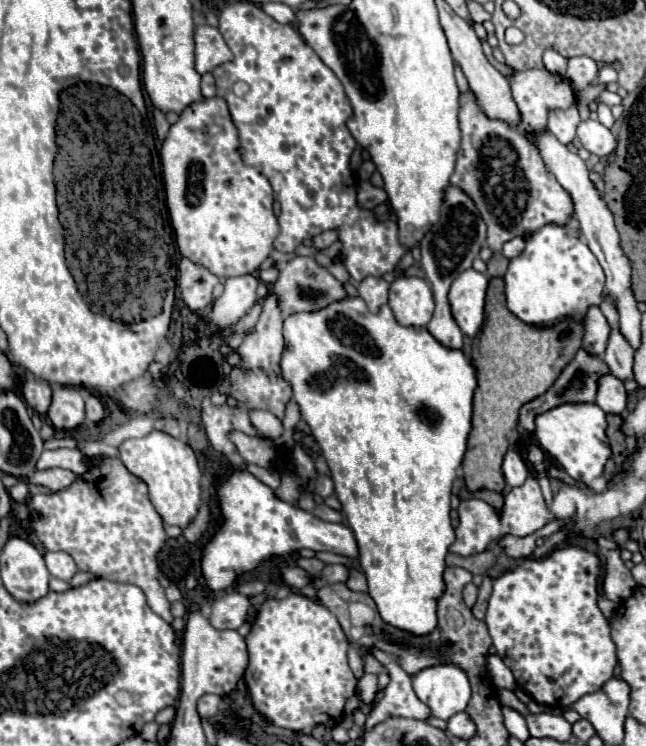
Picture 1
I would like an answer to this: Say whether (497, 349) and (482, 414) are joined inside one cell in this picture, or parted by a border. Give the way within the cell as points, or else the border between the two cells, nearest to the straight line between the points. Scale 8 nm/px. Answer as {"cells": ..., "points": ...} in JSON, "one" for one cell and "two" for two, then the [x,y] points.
{"cells":"one","points":[[498,383]]}

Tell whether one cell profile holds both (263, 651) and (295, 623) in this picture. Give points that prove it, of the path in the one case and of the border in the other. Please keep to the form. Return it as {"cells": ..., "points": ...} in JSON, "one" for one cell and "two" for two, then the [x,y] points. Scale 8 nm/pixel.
{"cells":"one","points":[[261,652],[254,643]]}

